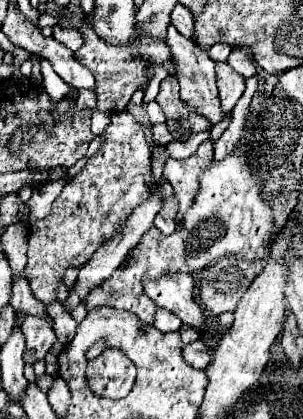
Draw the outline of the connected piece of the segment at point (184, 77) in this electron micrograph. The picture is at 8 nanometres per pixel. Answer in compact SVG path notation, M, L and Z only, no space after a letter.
M169 26L169 48L175 58L175 66L179 72L179 84L181 84L181 98L187 106L195 108L195 112L203 118L209 120L211 126L219 124L225 118L231 118L231 112L223 114L219 106L219 96L217 96L217 84L215 84L215 62L207 56L207 52L197 46L195 42L183 38L173 26Z

